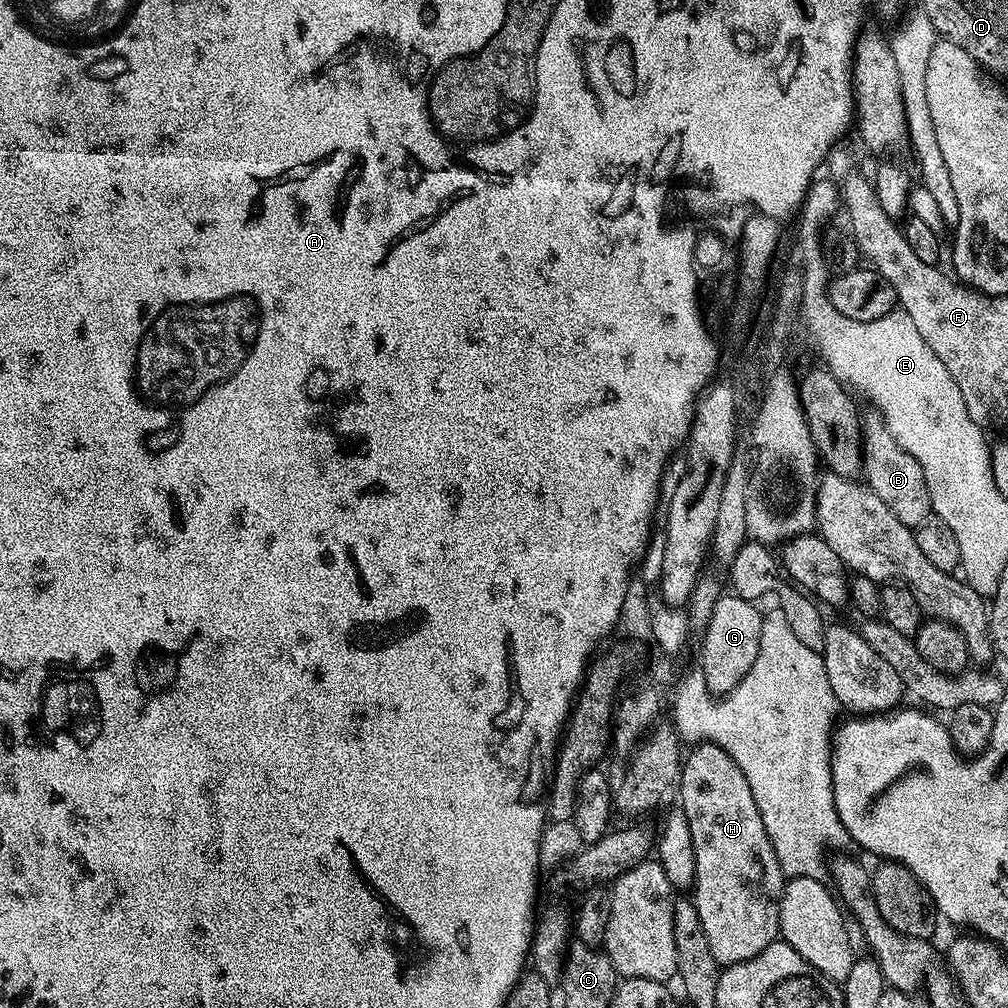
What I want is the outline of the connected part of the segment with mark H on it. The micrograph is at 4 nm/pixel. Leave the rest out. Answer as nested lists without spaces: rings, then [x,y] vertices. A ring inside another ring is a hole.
[[[700,742],[693,748],[696,749],[689,756],[687,753],[683,757],[680,766],[678,804],[686,814],[686,822],[690,822],[690,835],[694,837],[694,903],[698,918],[702,918],[702,930],[706,930],[706,942],[710,942],[716,963],[727,966],[746,962],[762,954],[766,946],[777,943],[780,936],[780,896],[786,877],[766,834],[766,826],[762,826],[762,814],[758,814],[754,794],[750,794],[750,782],[746,782],[746,774],[742,774],[734,758],[730,758],[730,754],[726,754],[726,750],[716,744]]]

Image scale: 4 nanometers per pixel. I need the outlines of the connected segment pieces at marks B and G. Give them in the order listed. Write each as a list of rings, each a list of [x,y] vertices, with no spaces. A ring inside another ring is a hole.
[[[872,410],[862,420],[862,447],[864,450],[864,470],[862,480],[868,489],[874,492],[886,506],[894,512],[898,520],[906,527],[916,529],[932,512],[932,499],[928,493],[928,477],[922,474],[922,466],[890,434],[886,422],[880,413]]]
[[[721,594],[714,606],[713,614],[710,615],[710,622],[702,639],[700,648],[700,661],[698,667],[702,675],[706,678],[706,686],[716,698],[723,698],[728,693],[733,692],[750,674],[750,666],[754,666],[754,658],[758,658],[758,642],[762,638],[762,622],[764,621],[761,609],[756,609],[757,605],[751,600],[743,600],[735,594]]]

